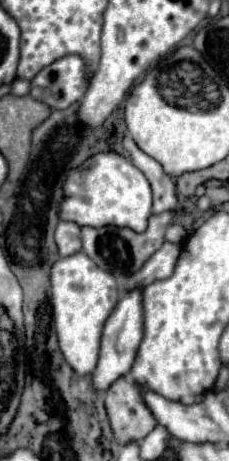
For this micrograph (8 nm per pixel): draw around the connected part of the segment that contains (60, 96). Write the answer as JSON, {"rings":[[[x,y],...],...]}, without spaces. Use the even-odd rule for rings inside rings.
{"rings":[[[64,56],[32,78],[30,96],[52,106],[68,108],[88,88],[88,66],[80,56]]]}

